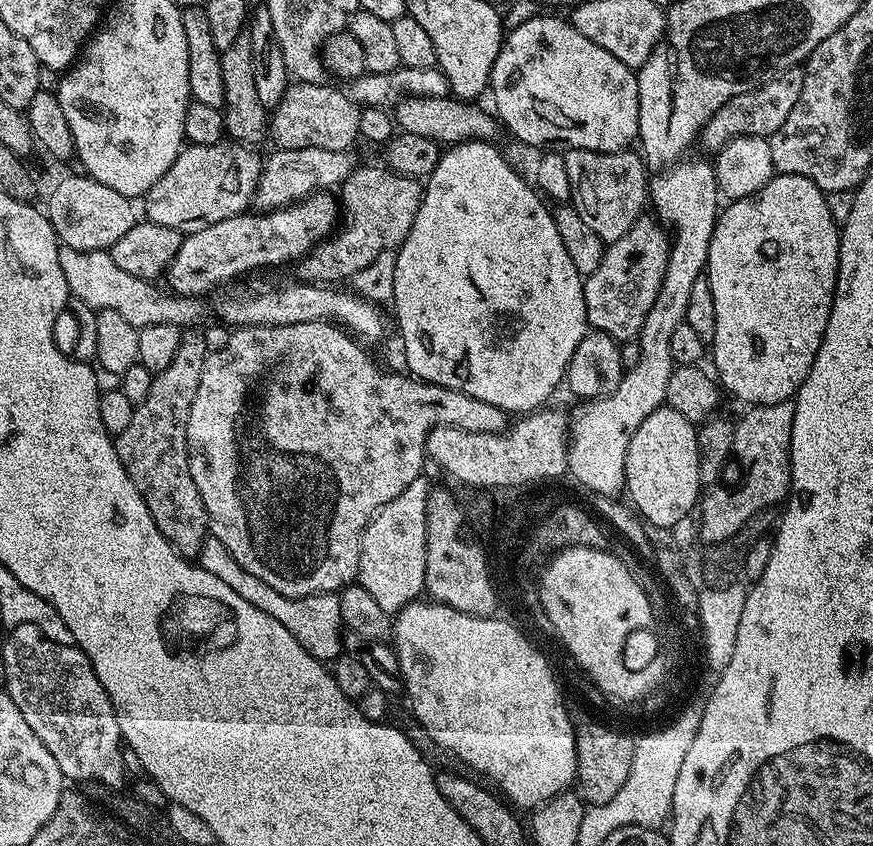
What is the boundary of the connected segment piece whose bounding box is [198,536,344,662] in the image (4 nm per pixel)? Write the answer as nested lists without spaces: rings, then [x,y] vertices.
[[[211,536],[205,540],[203,550],[200,551],[198,562],[200,566],[221,578],[232,590],[237,591],[246,602],[262,610],[264,614],[270,615],[285,626],[292,637],[302,643],[303,648],[310,654],[314,654],[319,660],[325,662],[337,659],[343,651],[343,624],[341,622],[341,604],[335,593],[320,593],[314,596],[286,596],[279,594],[272,586],[268,586],[260,578],[250,574],[248,570],[242,569],[234,556],[230,554],[222,542]]]

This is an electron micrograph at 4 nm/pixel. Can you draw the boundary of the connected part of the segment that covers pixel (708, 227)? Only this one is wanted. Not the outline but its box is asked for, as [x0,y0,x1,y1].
[568,160,722,497]

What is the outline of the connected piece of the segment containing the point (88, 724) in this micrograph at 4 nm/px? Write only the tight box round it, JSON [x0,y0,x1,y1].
[2,624,126,790]

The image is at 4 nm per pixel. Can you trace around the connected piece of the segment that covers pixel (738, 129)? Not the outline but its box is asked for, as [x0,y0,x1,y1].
[698,66,804,154]

